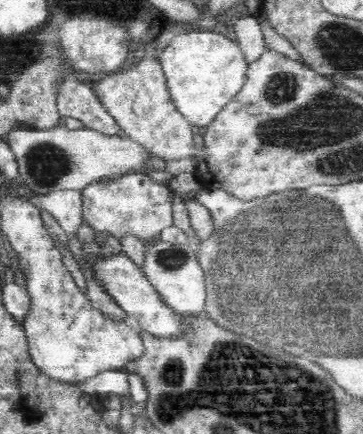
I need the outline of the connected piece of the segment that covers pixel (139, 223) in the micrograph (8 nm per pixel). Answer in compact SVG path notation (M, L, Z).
M124 174L116 178L90 182L82 190L83 222L92 229L107 232L122 240L124 236L134 235L147 245L157 240L160 232L172 226L171 192L166 185L152 181L143 174Z

